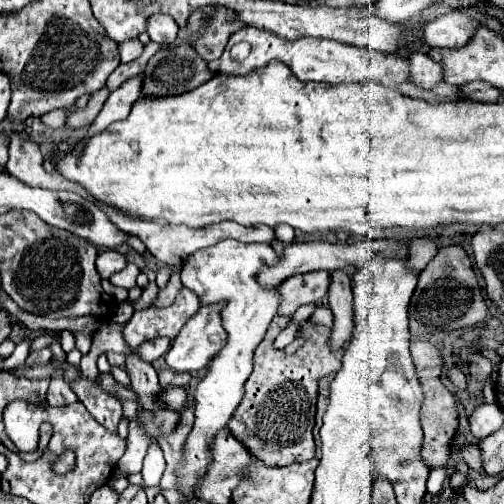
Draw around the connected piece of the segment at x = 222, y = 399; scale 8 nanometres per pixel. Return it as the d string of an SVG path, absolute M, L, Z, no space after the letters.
M223 239L217 245L195 251L183 263L183 285L189 287L205 307L223 303L221 321L223 329L227 331L227 345L209 363L207 375L199 381L195 389L195 425L187 437L185 459L175 471L179 477L179 491L187 497L195 497L197 479L205 473L211 461L211 439L221 427L227 425L231 413L239 405L243 397L243 383L253 369L253 351L261 343L271 319L277 315L281 303L279 285L265 287L257 281L259 271L263 271L263 267L273 267L277 261L279 253L273 249L271 243L241 243L237 239Z

